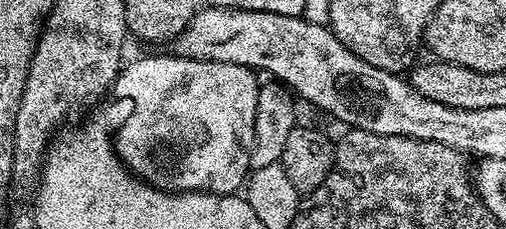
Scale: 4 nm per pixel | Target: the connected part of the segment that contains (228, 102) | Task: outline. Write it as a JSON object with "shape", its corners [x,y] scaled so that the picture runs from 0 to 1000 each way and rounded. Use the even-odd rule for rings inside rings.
{"shape":[[[346,231],[292,240],[287,258],[247,271],[225,367],[225,415],[255,432],[261,472],[245,541],[225,572],[225,638],[235,707],[267,777],[324,843],[417,843],[455,852],[484,812],[492,760],[490,659],[502,590],[502,476],[518,362],[496,293],[460,275],[425,275],[360,258]]]}

